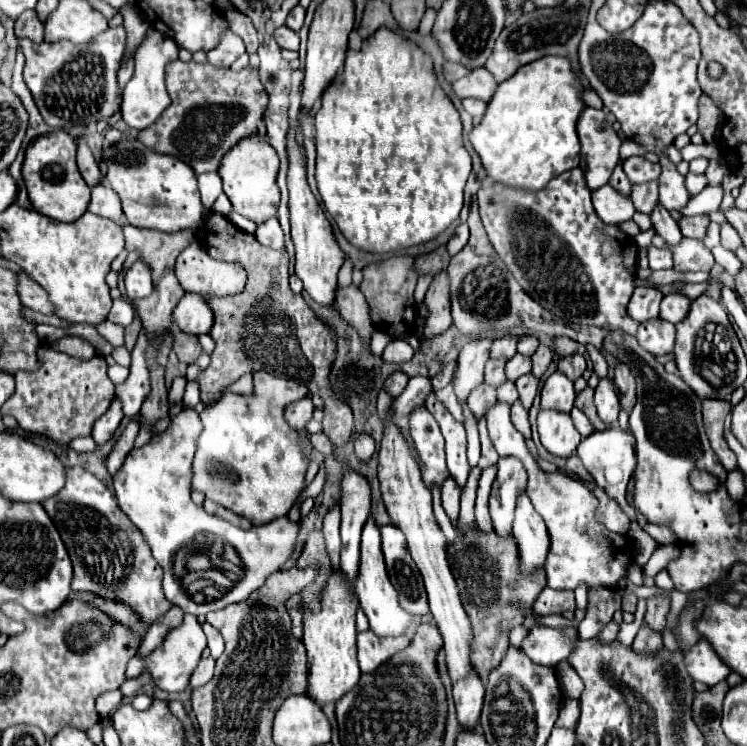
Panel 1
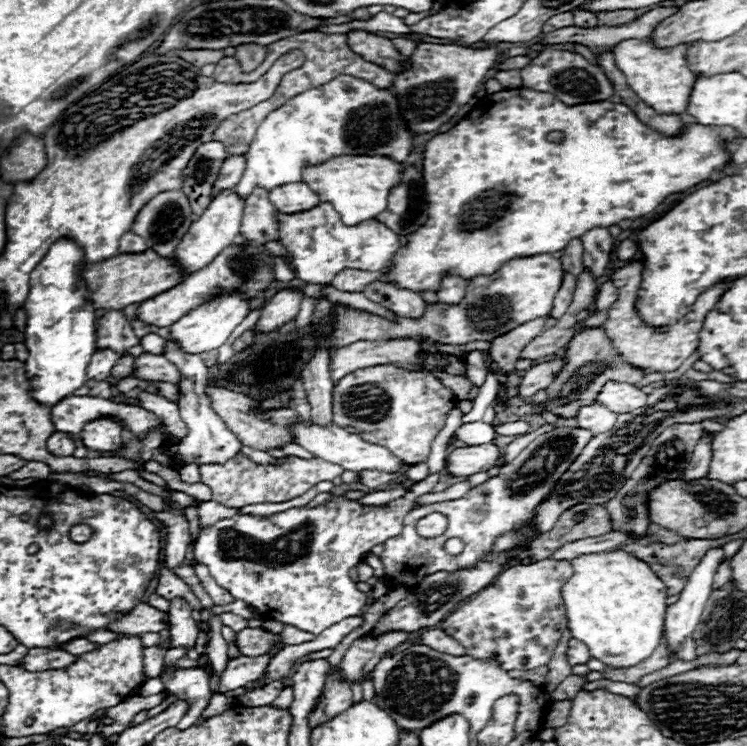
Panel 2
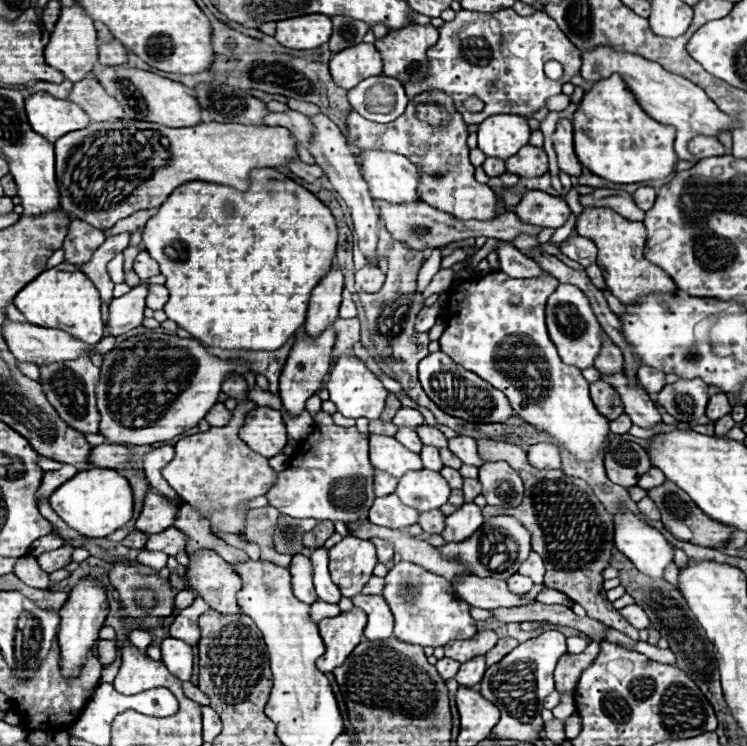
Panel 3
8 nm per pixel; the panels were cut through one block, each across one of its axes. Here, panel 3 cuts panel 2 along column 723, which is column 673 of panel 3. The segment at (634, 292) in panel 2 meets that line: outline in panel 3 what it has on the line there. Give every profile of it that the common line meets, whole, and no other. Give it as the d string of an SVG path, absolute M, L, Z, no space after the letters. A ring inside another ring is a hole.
M584 208L576 222L576 230L580 236L590 238L598 246L598 260L608 290L622 302L622 304L638 304L642 296L648 294L674 294L678 292L676 284L662 272L658 266L644 258L644 244L646 244L646 228L642 222L624 220L610 208Z

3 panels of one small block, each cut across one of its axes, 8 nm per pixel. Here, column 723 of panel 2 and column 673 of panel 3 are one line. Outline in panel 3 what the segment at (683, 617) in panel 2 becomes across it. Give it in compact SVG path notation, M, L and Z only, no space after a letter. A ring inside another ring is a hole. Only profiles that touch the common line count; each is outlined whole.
M626 510L614 516L614 542L616 548L650 578L664 578L664 570L674 560L674 550L666 538Z

